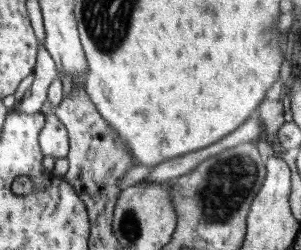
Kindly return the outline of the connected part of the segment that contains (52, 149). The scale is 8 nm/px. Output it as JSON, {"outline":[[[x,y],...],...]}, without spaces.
{"outline":[[[52,108],[44,115],[47,117],[47,123],[39,134],[39,144],[42,146],[43,153],[55,159],[67,157],[69,137],[66,126],[57,118]]]}

